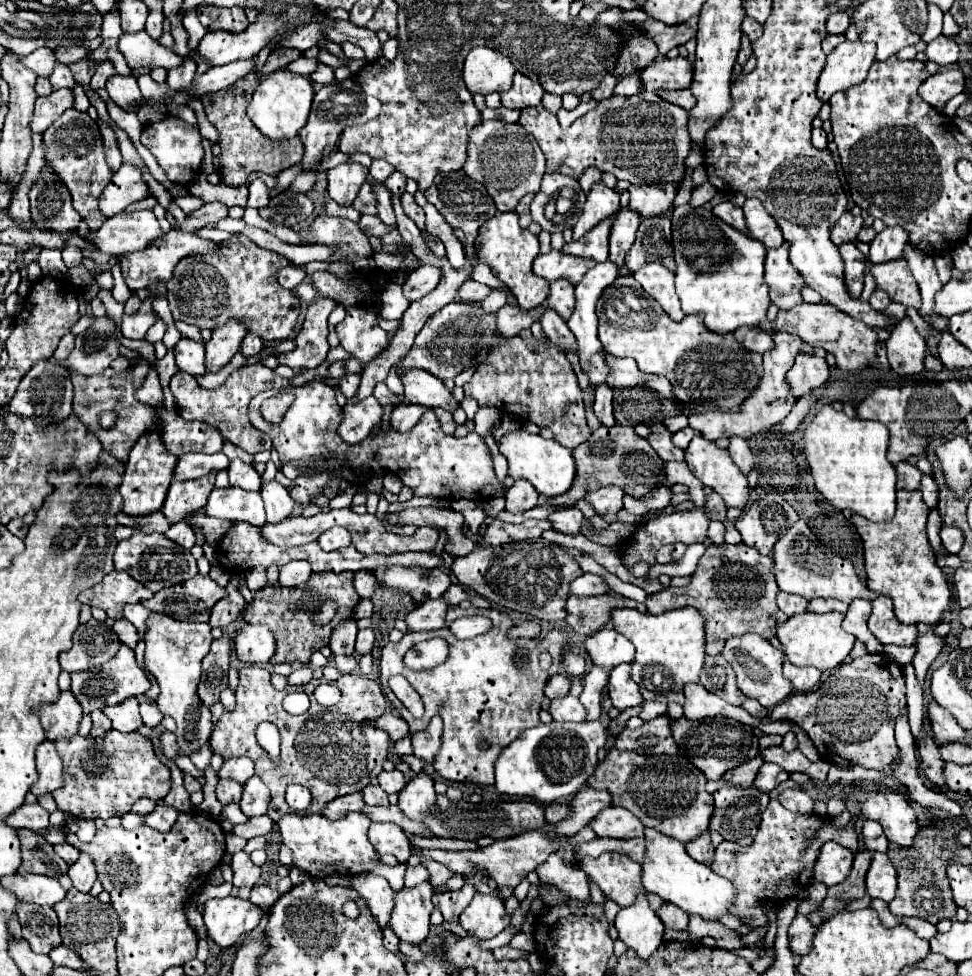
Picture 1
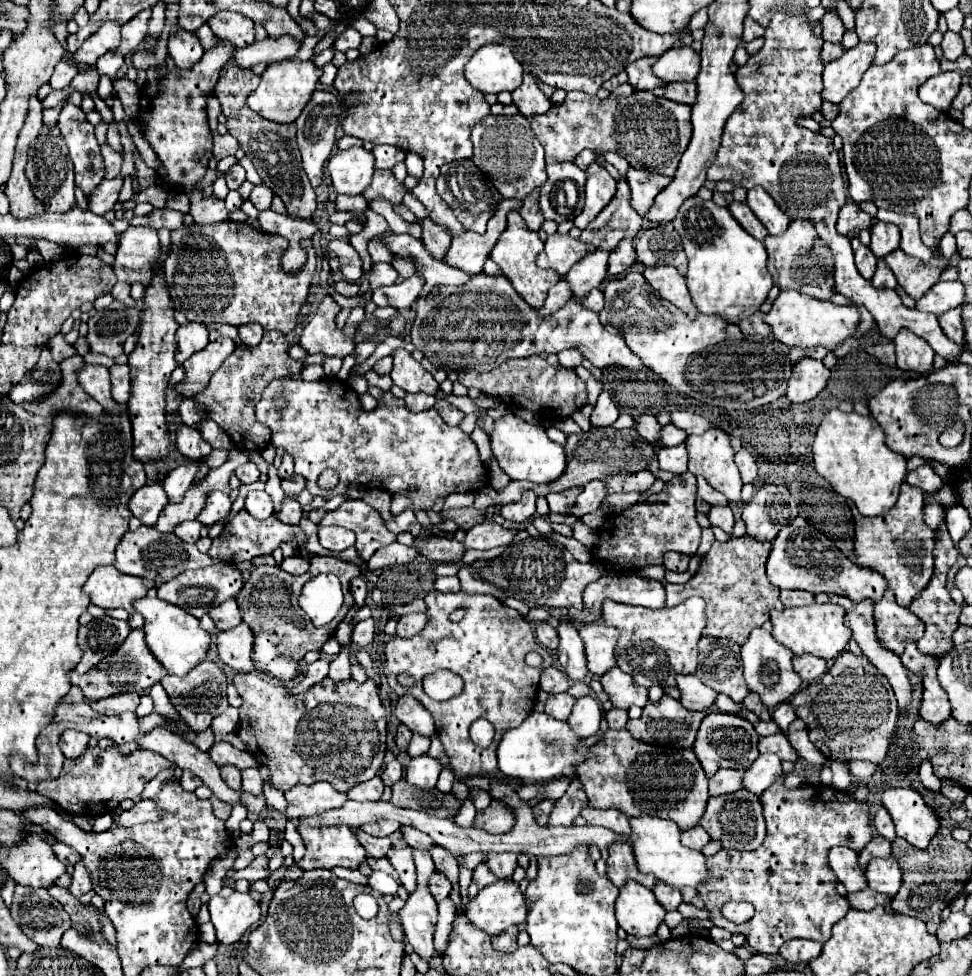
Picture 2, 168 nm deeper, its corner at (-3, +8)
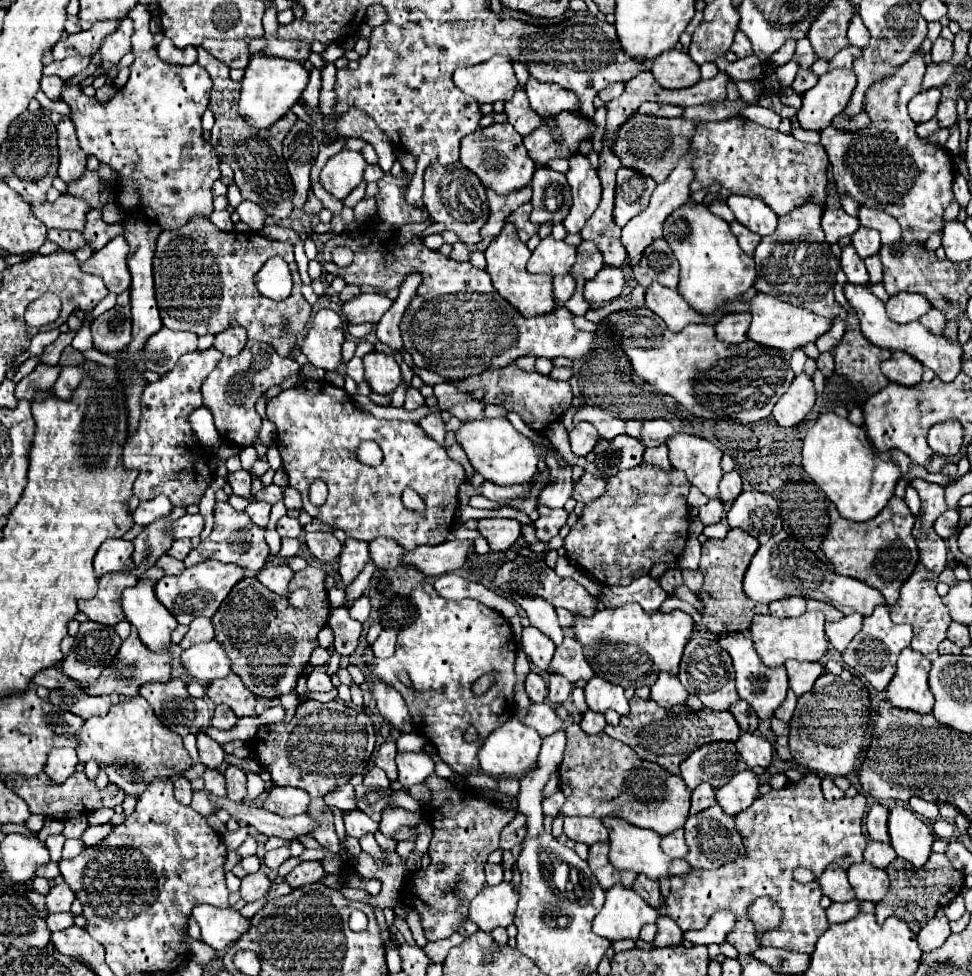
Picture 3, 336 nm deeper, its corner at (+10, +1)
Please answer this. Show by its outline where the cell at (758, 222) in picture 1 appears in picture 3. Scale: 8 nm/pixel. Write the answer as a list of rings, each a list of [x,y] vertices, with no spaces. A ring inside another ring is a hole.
[[[731,195],[727,199],[729,209],[735,213],[735,219],[743,223],[753,233],[765,237],[777,229],[777,215],[761,201],[745,195]]]

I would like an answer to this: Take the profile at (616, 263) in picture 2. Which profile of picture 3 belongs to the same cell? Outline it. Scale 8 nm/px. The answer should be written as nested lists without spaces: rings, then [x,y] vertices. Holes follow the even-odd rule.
[[[605,265],[595,279],[589,279],[585,283],[585,299],[589,305],[601,305],[607,301],[613,301],[615,297],[621,295],[625,283],[625,273],[623,269],[615,269],[615,265]]]

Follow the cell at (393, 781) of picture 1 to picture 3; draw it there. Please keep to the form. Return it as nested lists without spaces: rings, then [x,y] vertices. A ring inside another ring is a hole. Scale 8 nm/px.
[[[371,767],[371,769],[365,773],[363,785],[367,785],[367,787],[377,787],[377,789],[387,789],[387,787],[391,785],[391,781],[389,781],[387,775],[383,773],[383,769]]]

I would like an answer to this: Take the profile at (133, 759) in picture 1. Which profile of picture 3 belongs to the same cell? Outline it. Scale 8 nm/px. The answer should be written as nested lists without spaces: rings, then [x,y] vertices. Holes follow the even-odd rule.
[[[75,771],[63,785],[55,785],[45,773],[39,773],[37,777],[31,777],[31,779],[21,775],[9,775],[5,779],[5,785],[13,789],[23,801],[27,801],[31,813],[39,813],[43,817],[51,817],[59,821],[67,821],[77,815],[89,815],[91,811],[101,807],[115,807],[115,805],[121,805],[125,799],[123,789],[119,789],[117,785],[107,783],[103,789],[97,789],[97,783],[91,781],[85,775],[85,771]]]

